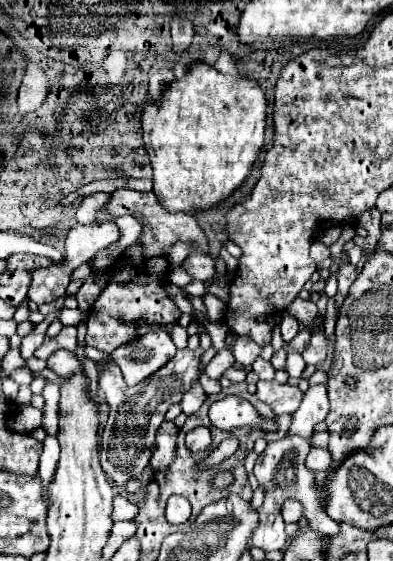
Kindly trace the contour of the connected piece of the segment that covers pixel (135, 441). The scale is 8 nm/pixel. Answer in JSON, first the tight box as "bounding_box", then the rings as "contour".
{"bounding_box":[100,349,202,487],"contour":[[[178,349],[176,357],[170,359],[164,367],[144,379],[138,387],[128,387],[120,375],[118,365],[108,357],[102,365],[100,373],[100,389],[104,391],[104,399],[110,405],[110,417],[102,435],[102,451],[100,463],[104,473],[112,479],[114,485],[126,487],[126,481],[142,475],[144,467],[150,463],[150,445],[154,443],[154,435],[164,421],[164,415],[172,403],[182,401],[182,391],[188,391],[192,383],[200,377],[200,357],[202,349]]]}

